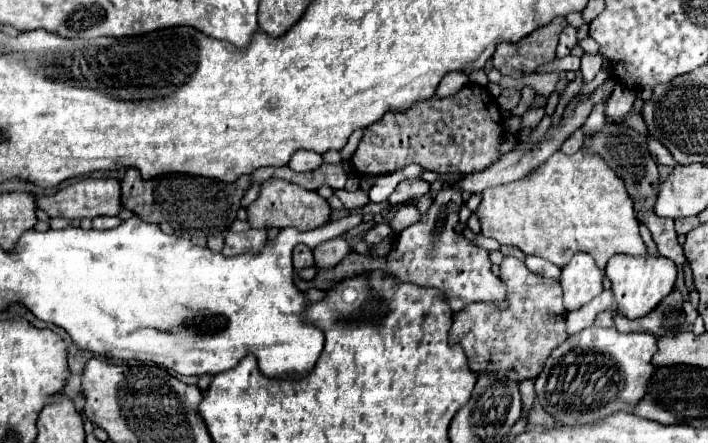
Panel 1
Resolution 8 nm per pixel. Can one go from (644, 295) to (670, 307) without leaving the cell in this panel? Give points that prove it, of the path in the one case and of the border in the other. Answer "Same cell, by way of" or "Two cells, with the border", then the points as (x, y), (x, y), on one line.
Two cells, with the border (614, 314), (623, 315), (625, 318), (631, 320), (642, 318), (643, 316), (649, 314), (649, 312), (652, 312), (674, 290)

